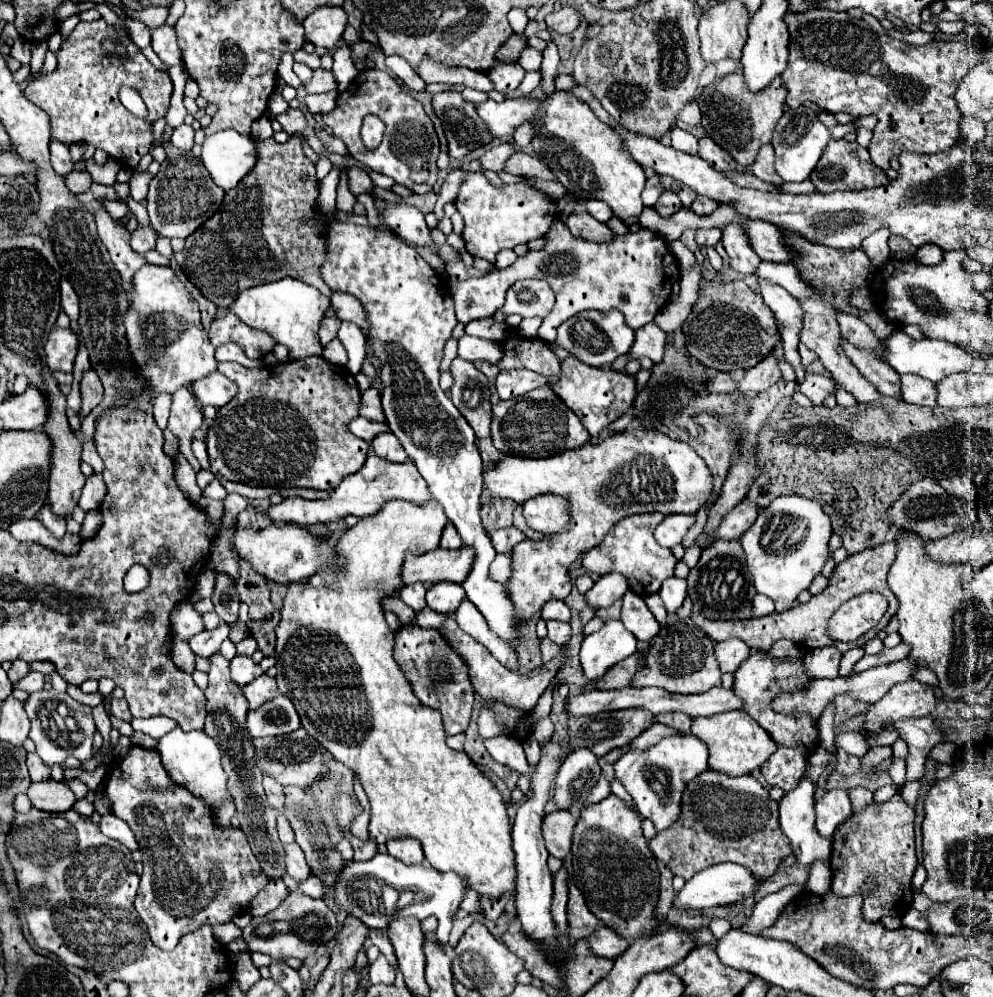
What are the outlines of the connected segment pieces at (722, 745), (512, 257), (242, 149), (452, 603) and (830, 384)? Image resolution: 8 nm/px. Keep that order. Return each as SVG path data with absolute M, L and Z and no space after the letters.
M743 710L721 712L709 718L693 718L691 732L699 736L709 748L709 768L719 770L727 776L745 776L757 770L775 750L771 736Z
M512 249L501 250L496 257L495 267L504 269L517 260L517 255Z
M221 130L203 142L201 160L213 182L231 190L255 166L255 140L235 130Z
M439 582L439 584L435 584L435 586L427 592L427 606L429 606L433 612L445 614L445 616L453 616L463 598L465 598L465 592L463 592L461 584Z
M807 374L805 376L805 382L797 386L799 392L803 392L813 404L821 406L823 400L833 394L837 390L833 378L827 378L827 376L817 376L817 374Z

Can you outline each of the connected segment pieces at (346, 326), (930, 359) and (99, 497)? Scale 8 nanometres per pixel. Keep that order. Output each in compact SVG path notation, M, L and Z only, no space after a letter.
M341 322L341 328L337 332L337 338L343 342L343 346L347 348L349 352L349 362L347 362L347 368L351 374L357 374L361 370L361 364L367 356L367 350L365 350L365 334L363 330L357 326L357 324L351 324L351 322Z
M893 330L891 336L887 336L883 342L883 358L887 364L891 364L891 368L895 368L895 372L899 372L899 376L905 374L915 374L921 376L925 380L931 382L939 382L941 378L953 374L953 372L967 372L969 370L969 354L965 350L961 350L955 344L947 344L945 340L913 340L911 336L907 336L901 330Z
M93 474L87 478L87 484L83 488L83 494L79 498L79 506L89 512L89 510L97 510L99 504L103 502L105 498L105 484L103 484L103 478L101 474Z

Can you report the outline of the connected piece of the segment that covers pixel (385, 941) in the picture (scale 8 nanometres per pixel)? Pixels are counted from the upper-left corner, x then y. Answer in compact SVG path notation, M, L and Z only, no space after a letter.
M374 929L369 932L369 943L374 944L380 949L380 952L387 957L392 968L397 972L397 959L394 953L394 948L390 940L385 936L379 936L378 932Z

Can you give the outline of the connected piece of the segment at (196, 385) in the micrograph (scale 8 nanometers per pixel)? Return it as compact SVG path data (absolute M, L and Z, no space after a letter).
M213 372L203 380L191 382L191 388L193 388L193 396L203 406L215 406L215 408L225 406L237 394L237 386L231 380L227 380L221 372Z

